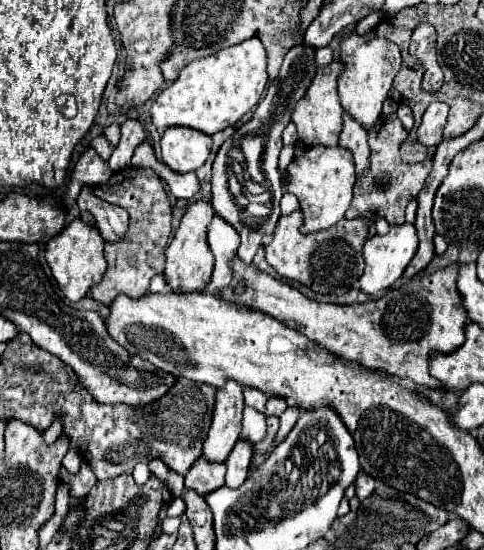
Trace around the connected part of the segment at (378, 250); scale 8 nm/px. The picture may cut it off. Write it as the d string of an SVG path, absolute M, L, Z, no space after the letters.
M402 223L402 225L390 225L390 231L386 235L374 235L366 239L364 243L364 261L366 269L360 277L360 287L368 295L376 295L380 291L386 291L406 269L406 265L412 261L414 253L418 249L418 235L414 223Z

